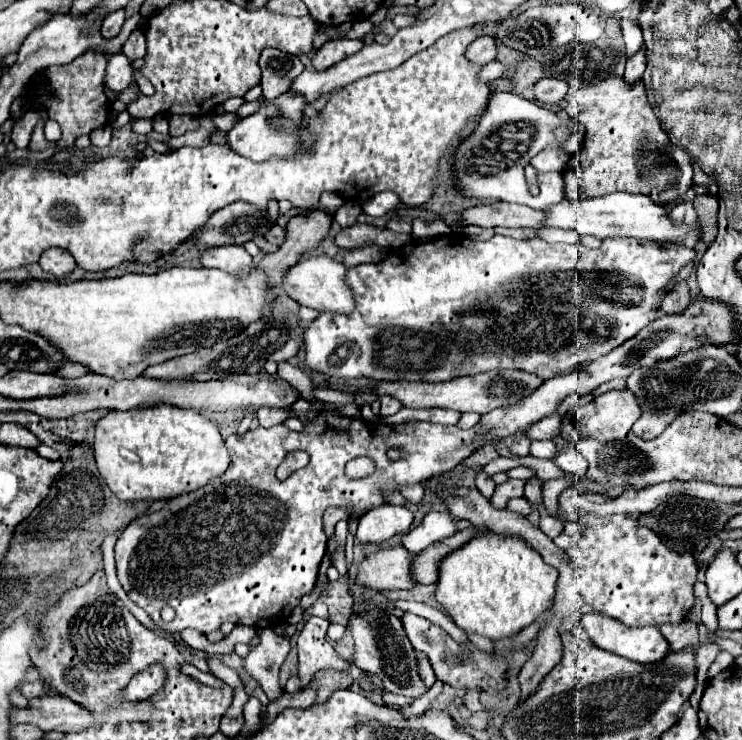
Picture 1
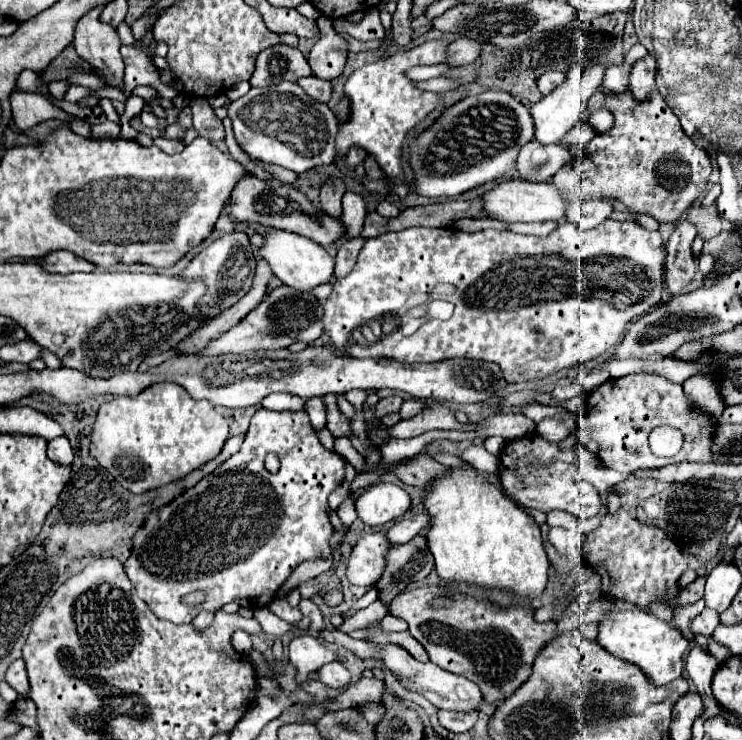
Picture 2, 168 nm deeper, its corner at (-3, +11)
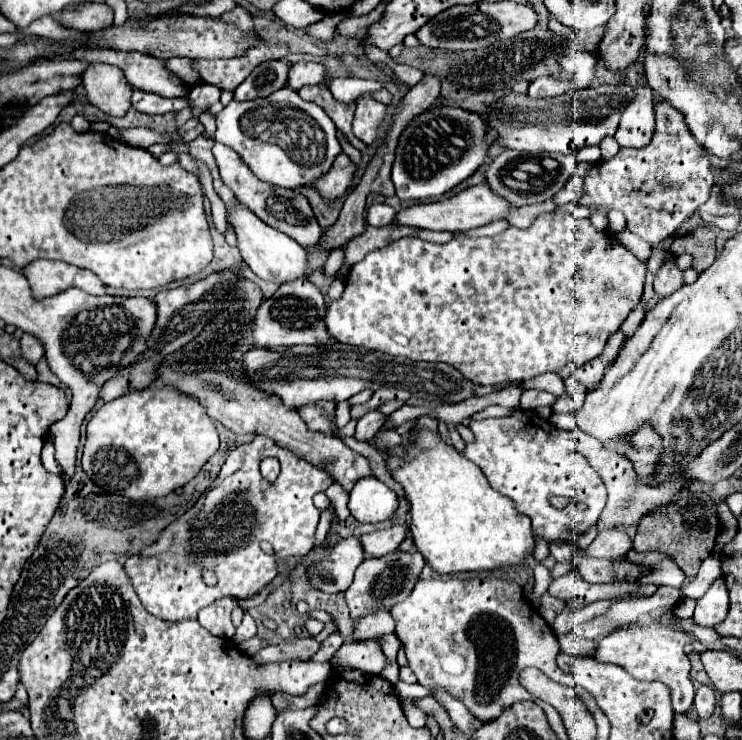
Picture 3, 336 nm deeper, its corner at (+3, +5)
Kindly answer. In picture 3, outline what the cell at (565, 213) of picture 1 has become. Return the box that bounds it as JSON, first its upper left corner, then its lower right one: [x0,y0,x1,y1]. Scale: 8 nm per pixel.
[395,185,513,231]

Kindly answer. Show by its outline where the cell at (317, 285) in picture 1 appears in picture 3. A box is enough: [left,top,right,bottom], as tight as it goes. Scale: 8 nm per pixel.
[227,201,307,283]

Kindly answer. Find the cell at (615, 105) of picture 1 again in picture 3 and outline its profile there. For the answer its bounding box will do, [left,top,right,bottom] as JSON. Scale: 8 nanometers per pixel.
[579,103,713,245]

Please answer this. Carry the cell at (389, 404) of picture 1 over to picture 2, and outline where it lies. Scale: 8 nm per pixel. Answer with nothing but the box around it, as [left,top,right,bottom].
[377,395,403,417]

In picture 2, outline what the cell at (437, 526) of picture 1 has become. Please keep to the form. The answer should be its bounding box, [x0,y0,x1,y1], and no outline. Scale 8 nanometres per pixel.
[387,511,431,545]

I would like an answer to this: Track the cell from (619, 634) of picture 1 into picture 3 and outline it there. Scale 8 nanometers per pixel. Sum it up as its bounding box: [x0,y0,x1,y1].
[595,621,695,711]

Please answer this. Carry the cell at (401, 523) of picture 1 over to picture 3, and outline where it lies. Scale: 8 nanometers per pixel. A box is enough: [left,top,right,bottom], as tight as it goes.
[349,475,397,523]

